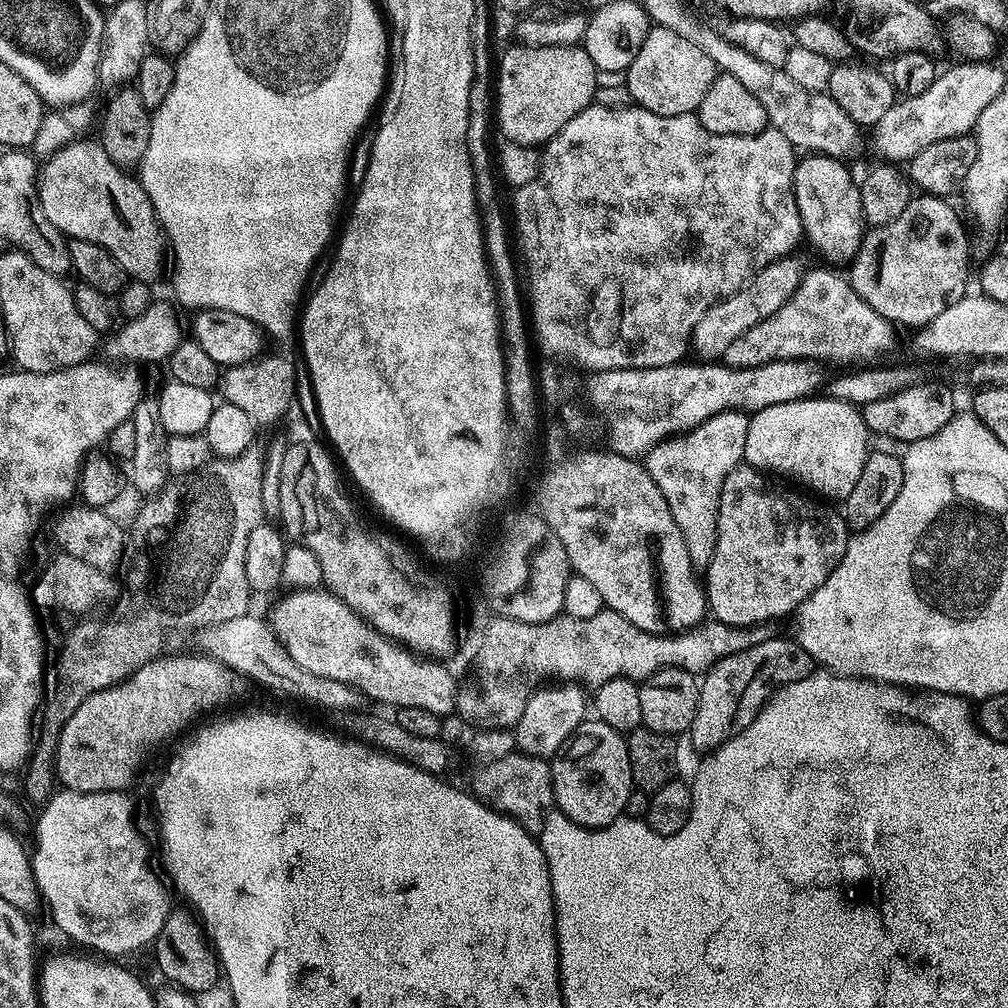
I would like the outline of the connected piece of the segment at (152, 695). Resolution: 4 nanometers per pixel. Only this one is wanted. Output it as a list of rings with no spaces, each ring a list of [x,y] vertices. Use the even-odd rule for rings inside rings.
[[[199,654],[170,655],[146,661],[136,672],[130,673],[129,676],[120,683],[110,685],[108,689],[98,690],[90,694],[89,697],[78,706],[78,710],[71,715],[70,720],[66,722],[63,730],[60,732],[60,741],[57,744],[55,756],[55,779],[70,792],[127,793],[129,791],[128,787],[135,782],[136,775],[140,772],[140,767],[147,762],[148,755],[150,755],[155,748],[160,748],[167,740],[174,739],[191,720],[196,720],[203,714],[204,708],[216,708],[219,704],[226,703],[228,695],[230,695],[231,692],[236,696],[242,695],[244,692],[244,684],[246,685],[245,677],[239,674],[234,675],[231,668],[227,668],[222,662],[212,660],[208,656],[201,656]]]

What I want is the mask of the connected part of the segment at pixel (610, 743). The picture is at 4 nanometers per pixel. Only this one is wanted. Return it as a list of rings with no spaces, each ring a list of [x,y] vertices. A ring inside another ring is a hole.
[[[595,718],[585,719],[577,726],[574,734],[563,744],[556,755],[551,757],[552,799],[555,807],[573,824],[581,824],[586,829],[604,828],[625,815],[624,807],[634,793],[632,775],[630,774],[630,754],[628,741],[621,733]]]

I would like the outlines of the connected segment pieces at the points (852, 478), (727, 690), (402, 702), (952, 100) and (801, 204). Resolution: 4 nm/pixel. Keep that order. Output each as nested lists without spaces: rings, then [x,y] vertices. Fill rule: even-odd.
[[[805,398],[778,406],[766,406],[766,410],[751,413],[746,430],[744,460],[765,474],[777,472],[780,476],[793,476],[798,483],[813,488],[808,490],[815,493],[817,497],[840,502],[850,494],[850,490],[854,490],[854,485],[862,475],[862,466],[870,451],[868,445],[870,433],[864,421],[863,411],[857,405],[827,398],[816,399]]]
[[[776,643],[759,644],[750,650],[742,650],[742,654],[730,654],[730,658],[722,658],[709,672],[703,673],[699,681],[698,710],[686,733],[700,754],[714,752],[730,742],[730,738],[742,734],[779,688],[802,682],[802,678],[814,671],[814,661],[800,644]]]
[[[306,588],[286,595],[290,596],[277,602],[270,623],[282,646],[286,646],[286,654],[302,670],[346,682],[351,688],[357,688],[361,697],[392,704],[393,709],[418,706],[441,718],[456,712],[458,680],[438,665],[441,663],[425,662],[380,635],[327,590]]]
[[[992,62],[957,63],[945,72],[943,69],[937,75],[934,86],[929,86],[924,93],[897,99],[896,103],[890,106],[890,110],[882,114],[882,118],[871,129],[872,144],[880,158],[888,162],[907,162],[914,158],[914,154],[918,154],[918,150],[926,150],[926,146],[934,146],[934,142],[942,138],[967,136],[975,129],[982,110],[986,110],[986,106],[990,106],[990,102],[994,102],[994,98],[998,98],[998,94],[1005,88],[1004,72],[1000,68],[995,68],[995,63]]]
[[[808,154],[804,157],[797,159],[794,170],[796,205],[803,239],[812,243],[813,250],[824,259],[821,261],[825,265],[851,265],[866,231],[860,185],[855,179],[852,181],[852,172],[844,165],[843,159],[821,154]]]

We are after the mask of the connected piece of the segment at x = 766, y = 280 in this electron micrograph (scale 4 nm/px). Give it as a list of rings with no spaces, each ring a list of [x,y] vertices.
[[[781,258],[768,264],[735,294],[706,310],[692,331],[690,341],[693,353],[696,352],[701,361],[714,362],[721,359],[735,338],[752,329],[758,322],[764,321],[770,314],[776,313],[793,296],[794,290],[800,284],[802,270],[791,260]]]

